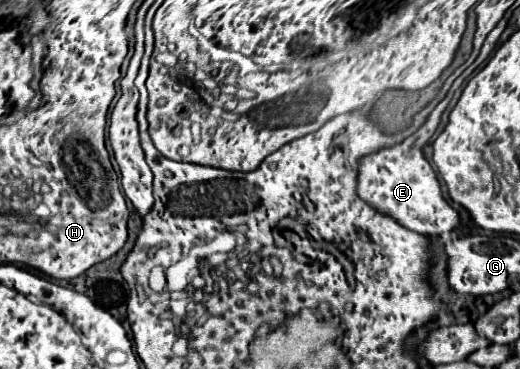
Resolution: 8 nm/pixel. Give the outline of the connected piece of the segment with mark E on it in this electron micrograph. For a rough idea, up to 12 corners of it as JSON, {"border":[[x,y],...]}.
{"border":[[494,52],[452,84],[424,128],[360,164],[358,196],[420,234],[460,226],[422,148],[456,90]]}

